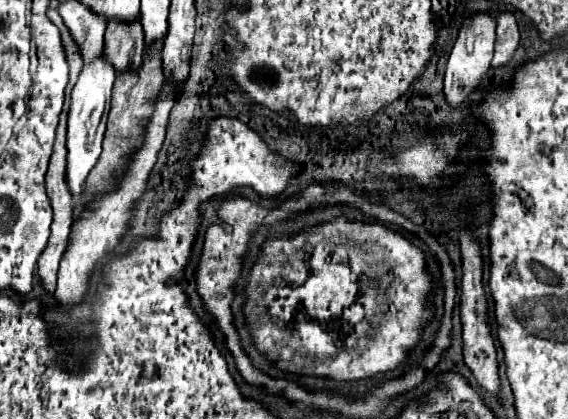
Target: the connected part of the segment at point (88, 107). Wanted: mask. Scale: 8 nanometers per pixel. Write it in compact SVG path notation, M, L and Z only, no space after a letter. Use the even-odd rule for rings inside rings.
M101 56L93 64L81 70L79 80L73 88L71 108L69 108L69 126L67 126L67 188L71 196L81 196L89 170L95 166L101 154L101 142L105 134L113 82L115 82L115 72L109 64L103 62L103 56Z

